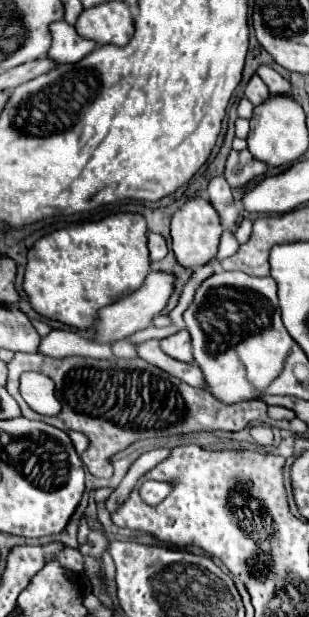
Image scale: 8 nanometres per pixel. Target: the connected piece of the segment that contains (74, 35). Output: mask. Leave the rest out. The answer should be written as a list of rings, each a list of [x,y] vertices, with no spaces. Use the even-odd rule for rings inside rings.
[[[58,20],[50,24],[52,32],[52,46],[48,50],[48,56],[54,58],[58,64],[70,64],[82,60],[90,50],[96,48],[94,40],[82,38],[74,26],[70,26],[66,20]]]

